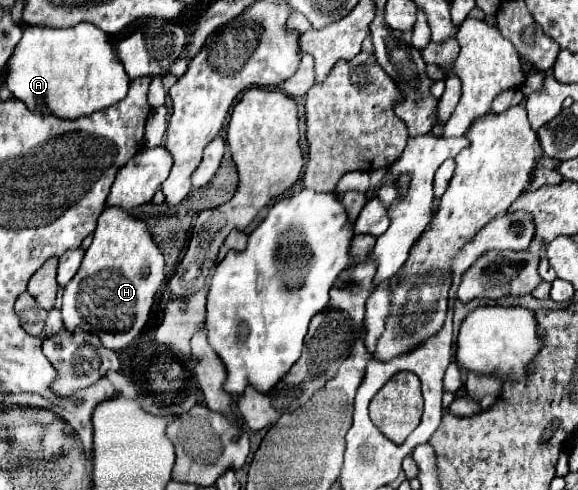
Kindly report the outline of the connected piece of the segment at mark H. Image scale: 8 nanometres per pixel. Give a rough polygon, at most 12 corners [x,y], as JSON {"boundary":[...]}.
{"boundary":[[106,208],[64,288],[64,328],[126,348],[164,256],[146,222]]}

